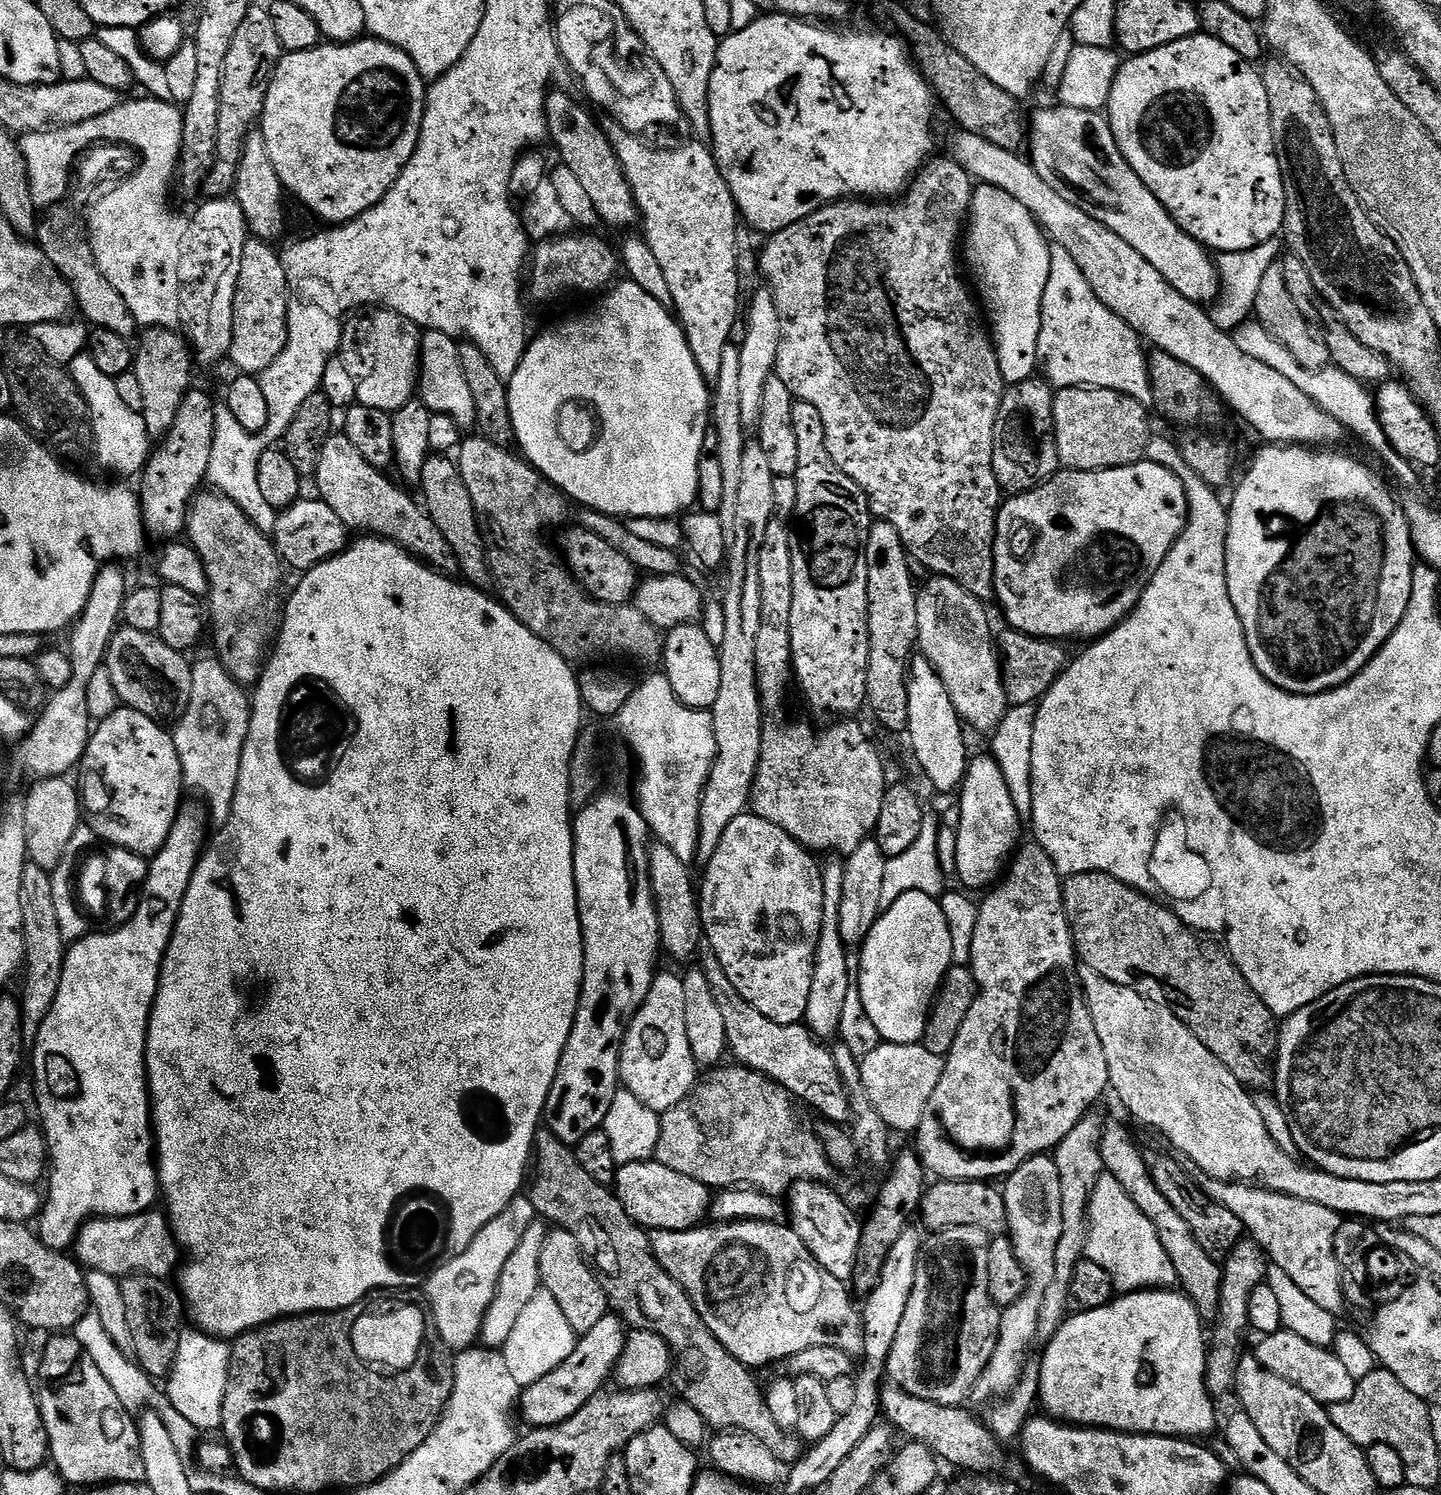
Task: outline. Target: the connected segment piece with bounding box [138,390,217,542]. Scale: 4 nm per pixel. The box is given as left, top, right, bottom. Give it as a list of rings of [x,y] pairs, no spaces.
[[[189,390],[184,393],[182,402],[178,406],[178,414],[172,423],[172,429],[167,436],[159,441],[158,447],[151,453],[148,462],[139,477],[138,499],[140,502],[140,513],[144,515],[144,527],[149,533],[156,536],[165,536],[165,541],[172,542],[176,536],[185,531],[188,522],[188,506],[192,503],[192,497],[197,495],[198,489],[205,483],[208,474],[208,463],[210,462],[210,450],[214,442],[214,418],[216,417],[217,405],[204,392]]]

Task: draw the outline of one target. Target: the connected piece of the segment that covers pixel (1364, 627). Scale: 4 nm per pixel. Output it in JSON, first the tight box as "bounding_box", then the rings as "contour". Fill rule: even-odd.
{"bounding_box":[1226,443,1417,696],"contour":[[[1269,443],[1252,460],[1252,465],[1248,468],[1248,473],[1240,480],[1240,485],[1236,488],[1236,493],[1232,496],[1232,504],[1227,505],[1228,509],[1228,537],[1226,538],[1226,578],[1228,579],[1228,589],[1230,590],[1230,602],[1234,602],[1234,610],[1238,610],[1238,618],[1242,622],[1242,630],[1246,634],[1246,642],[1250,646],[1250,654],[1254,658],[1254,666],[1272,684],[1287,692],[1293,692],[1299,696],[1309,696],[1319,692],[1328,692],[1331,688],[1342,686],[1348,680],[1354,679],[1367,664],[1372,661],[1372,657],[1379,652],[1380,647],[1392,637],[1392,631],[1402,622],[1406,610],[1410,606],[1410,594],[1412,593],[1412,570],[1414,561],[1417,559],[1416,549],[1412,543],[1412,531],[1408,525],[1408,515],[1405,505],[1396,501],[1396,496],[1380,481],[1380,476],[1368,464],[1363,464],[1360,460],[1355,460],[1352,456],[1347,456],[1344,452],[1332,452],[1336,450],[1321,450],[1316,446],[1301,446],[1298,444],[1276,444]]]}

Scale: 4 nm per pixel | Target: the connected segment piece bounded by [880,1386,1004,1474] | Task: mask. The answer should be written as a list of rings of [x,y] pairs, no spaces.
[[[884,1386],[880,1389],[880,1410],[883,1419],[901,1437],[925,1444],[943,1463],[945,1460],[956,1468],[970,1470],[969,1473],[972,1474],[994,1474],[1004,1462],[1000,1450],[1001,1441],[989,1431],[987,1423],[980,1421],[979,1424],[966,1409],[964,1406],[947,1408],[938,1402],[926,1402],[922,1398],[906,1394],[895,1386]]]

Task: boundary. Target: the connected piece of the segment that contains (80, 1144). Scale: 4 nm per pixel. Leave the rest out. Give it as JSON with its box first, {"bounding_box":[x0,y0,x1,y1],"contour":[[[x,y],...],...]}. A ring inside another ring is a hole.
{"bounding_box":[30,803,206,1252],"contour":[[[185,803],[181,807],[179,814],[176,815],[174,826],[162,846],[162,850],[151,857],[152,867],[148,869],[146,885],[139,889],[140,905],[137,906],[136,912],[134,908],[127,921],[117,927],[120,928],[117,932],[104,932],[101,936],[88,934],[67,949],[58,992],[48,1013],[44,1015],[44,1021],[40,1023],[40,1028],[36,1032],[36,1039],[30,1048],[32,1080],[36,1083],[36,1104],[40,1107],[41,1122],[39,1121],[39,1123],[42,1125],[44,1139],[48,1145],[48,1160],[50,1161],[50,1175],[46,1180],[48,1196],[46,1192],[46,1199],[43,1201],[38,1213],[38,1225],[40,1224],[38,1235],[45,1246],[53,1248],[56,1252],[64,1252],[73,1247],[81,1224],[86,1224],[93,1218],[142,1214],[149,1211],[155,1205],[152,1203],[155,1200],[157,1203],[158,1197],[161,1195],[158,1165],[154,1159],[154,1129],[152,1127],[152,1109],[148,1095],[148,1067],[144,1061],[144,1055],[148,1049],[148,1019],[152,1013],[152,1004],[156,1001],[156,991],[160,985],[160,967],[164,961],[164,955],[168,949],[172,932],[176,928],[176,919],[180,913],[186,890],[190,886],[190,878],[194,874],[196,864],[200,860],[202,849],[206,844],[206,839],[204,840],[205,809],[199,803],[196,804]]]}

